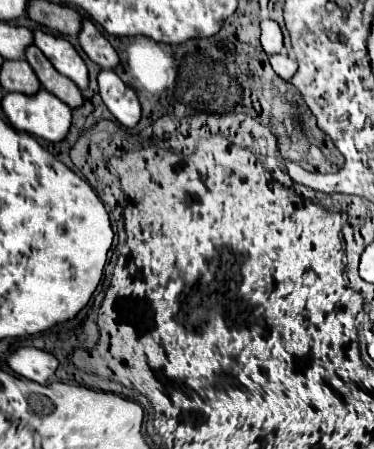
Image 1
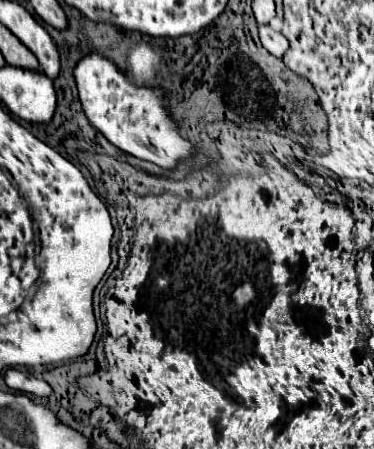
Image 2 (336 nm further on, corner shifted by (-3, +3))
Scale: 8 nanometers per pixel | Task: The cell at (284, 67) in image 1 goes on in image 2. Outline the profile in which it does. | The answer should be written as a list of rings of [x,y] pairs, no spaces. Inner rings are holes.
[[[259,26],[259,38],[261,38],[263,46],[277,58],[281,58],[285,54],[285,50],[289,48],[287,38],[281,32],[273,30],[271,26]]]

